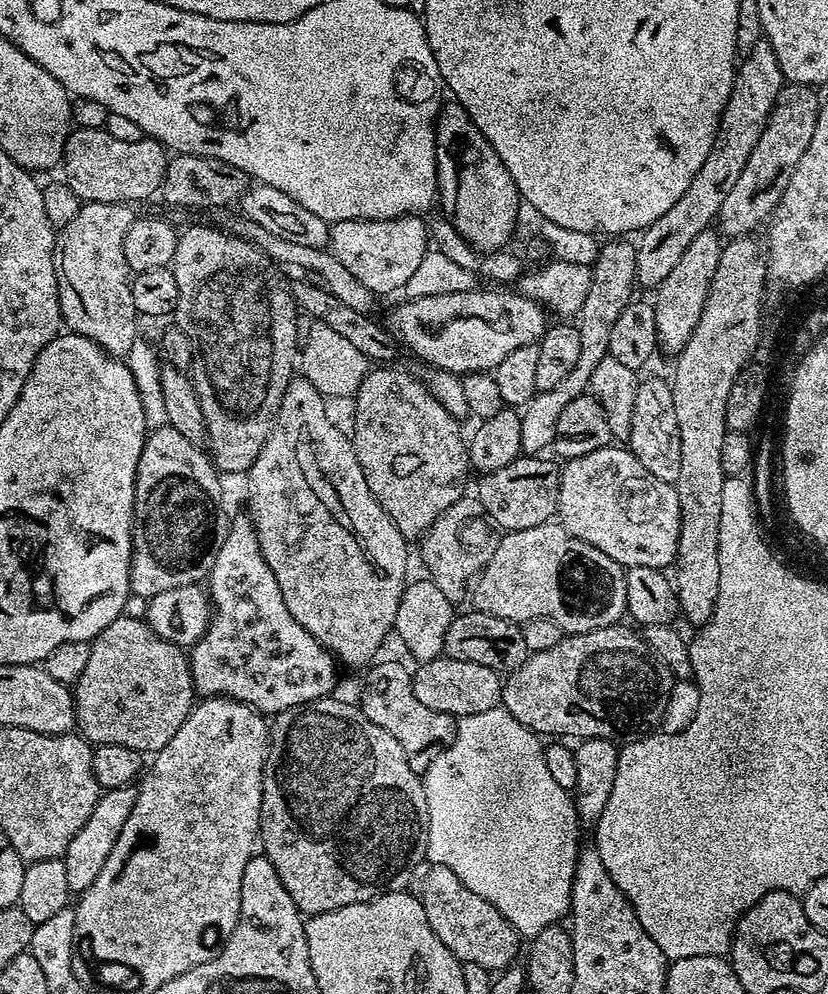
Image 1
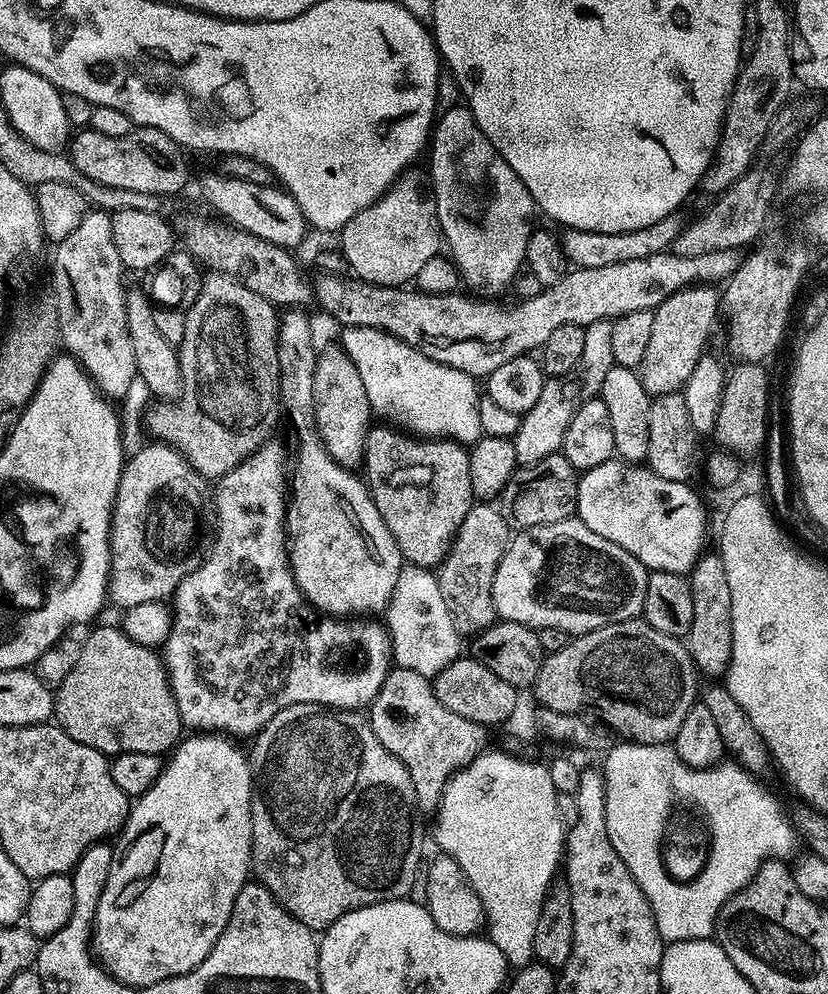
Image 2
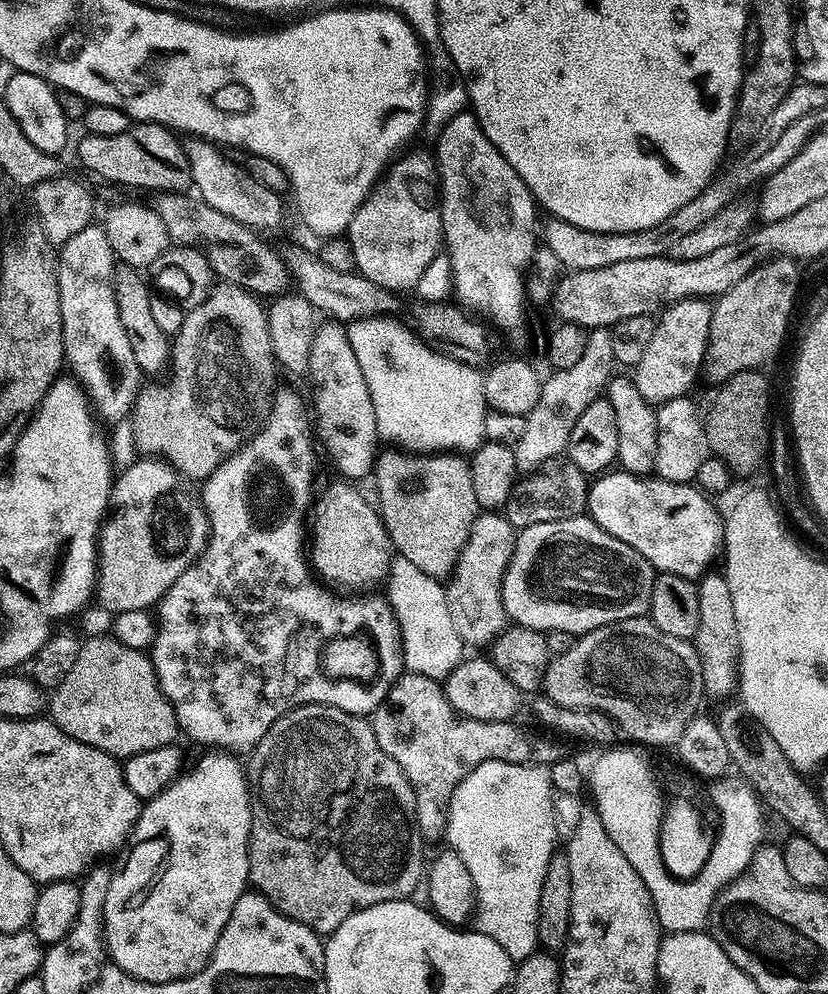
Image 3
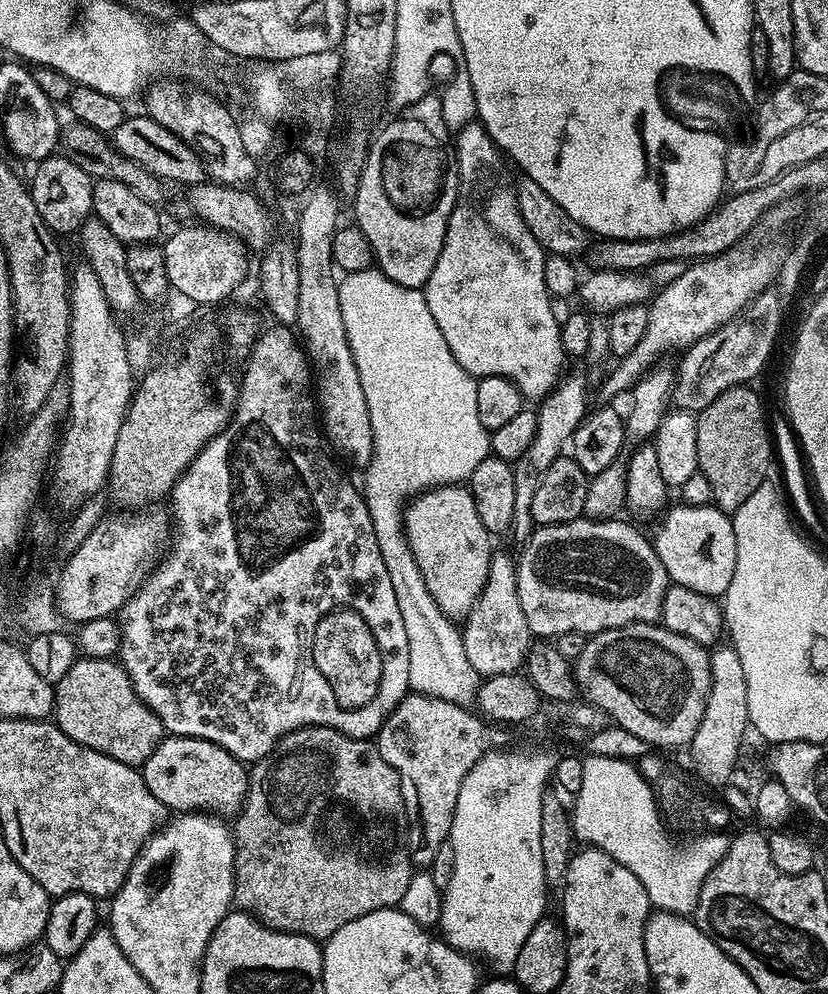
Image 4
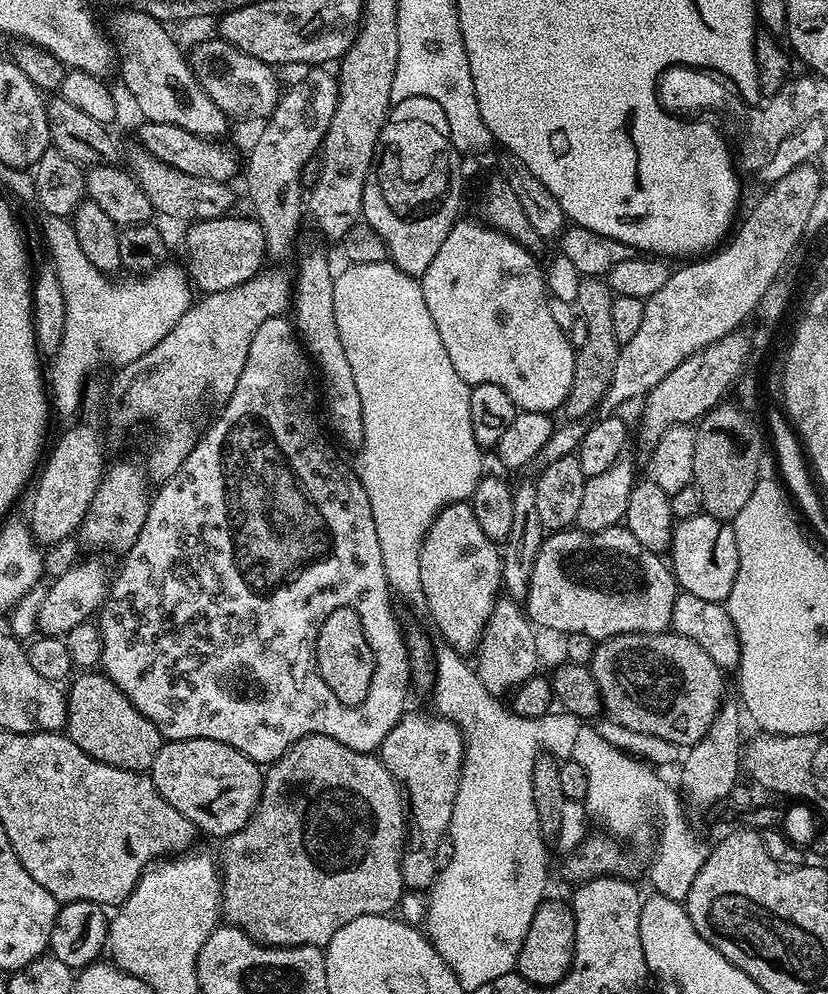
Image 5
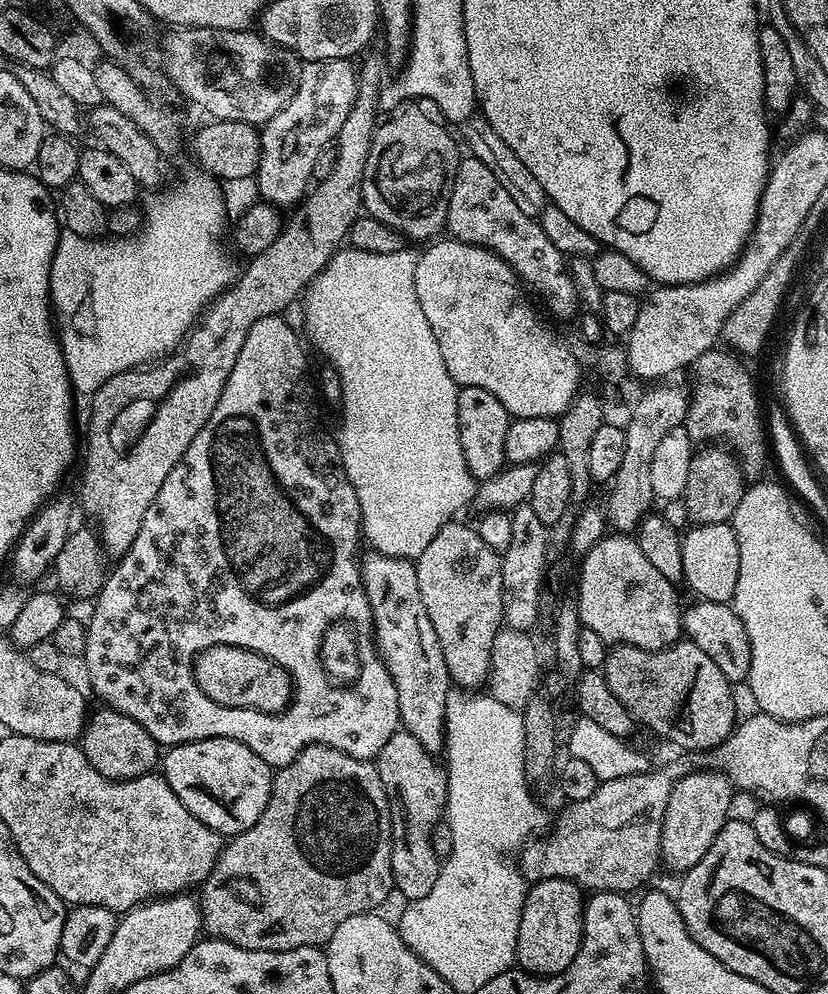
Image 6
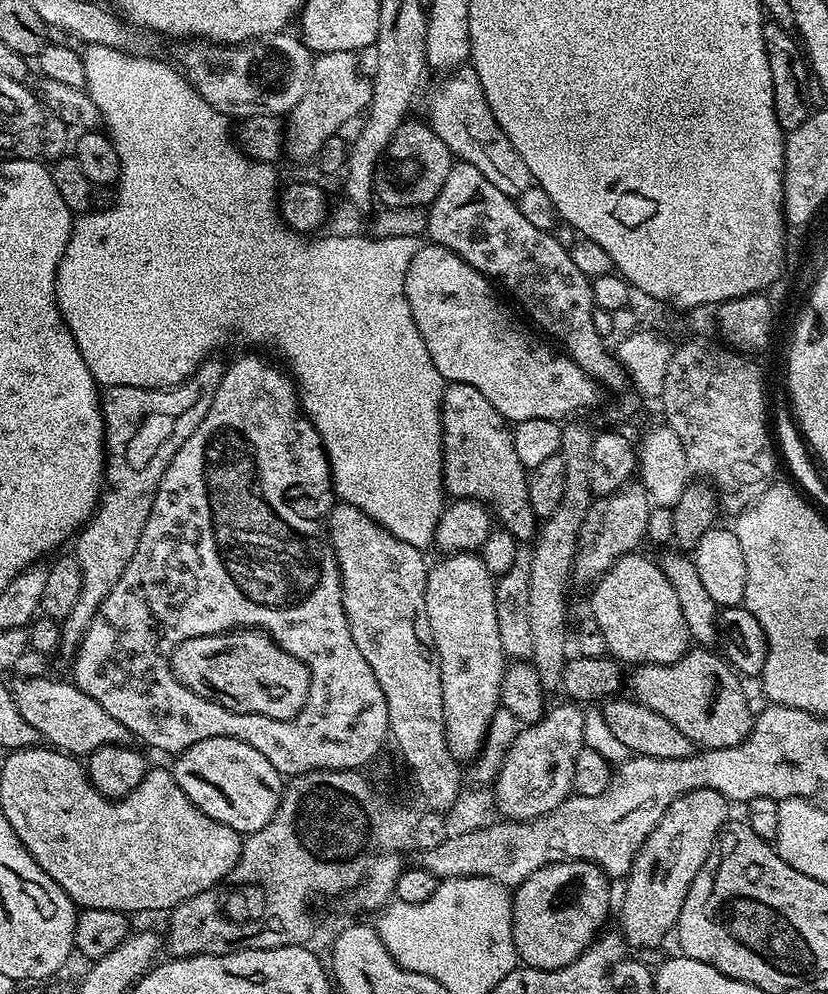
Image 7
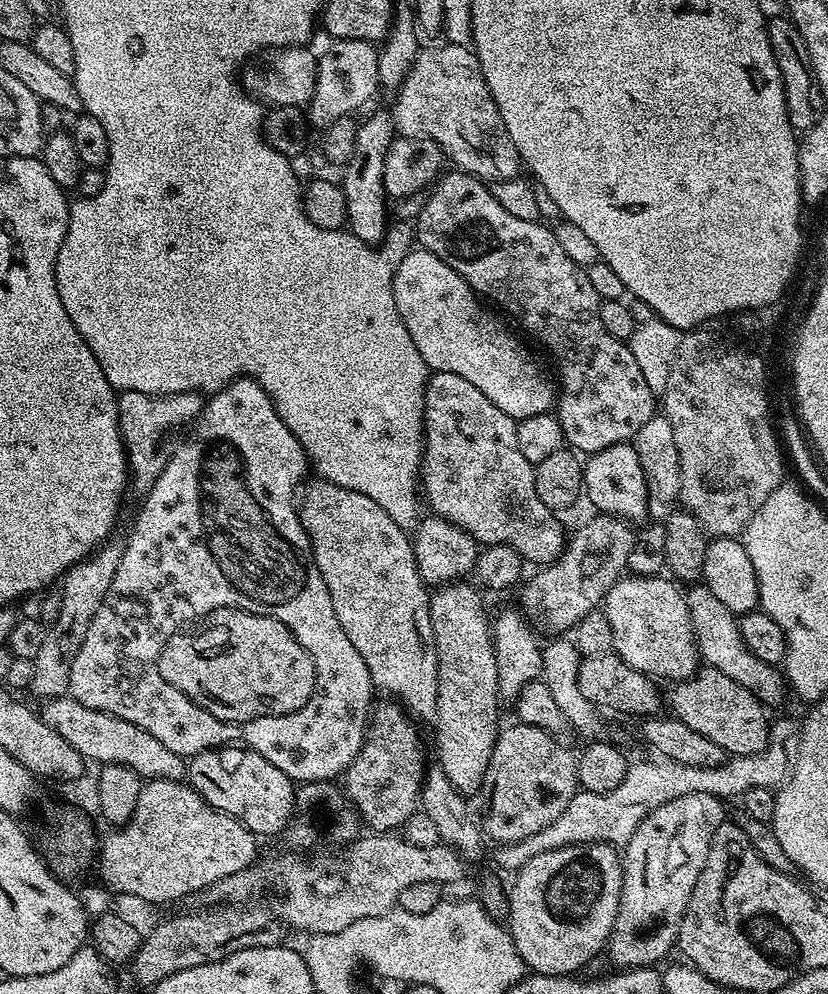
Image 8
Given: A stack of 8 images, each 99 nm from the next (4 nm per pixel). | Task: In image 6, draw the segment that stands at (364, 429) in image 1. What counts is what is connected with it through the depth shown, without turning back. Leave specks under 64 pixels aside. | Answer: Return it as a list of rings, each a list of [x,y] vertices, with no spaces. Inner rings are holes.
[[[456,523],[444,524],[442,530],[430,538],[430,546],[422,550],[414,563],[418,574],[418,594],[422,594],[422,606],[430,617],[430,626],[434,626],[434,634],[438,634],[438,646],[442,646],[442,658],[451,683],[460,690],[476,690],[479,684],[481,687],[487,681],[494,638],[504,624],[501,553],[490,550],[471,523]]]

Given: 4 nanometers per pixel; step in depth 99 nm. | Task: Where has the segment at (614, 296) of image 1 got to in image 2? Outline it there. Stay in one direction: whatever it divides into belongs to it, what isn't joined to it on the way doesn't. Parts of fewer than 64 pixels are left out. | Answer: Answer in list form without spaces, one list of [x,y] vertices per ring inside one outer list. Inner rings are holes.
[[[598,320],[587,325],[582,356],[576,367],[564,376],[545,379],[542,394],[538,394],[538,402],[534,402],[534,406],[530,406],[530,410],[520,416],[516,435],[511,437],[517,465],[537,464],[542,462],[542,458],[563,449],[564,431],[570,424],[570,418],[574,418],[576,411],[599,393],[602,382],[606,380],[606,374],[610,374],[614,367],[614,346],[610,342],[611,329],[611,320]]]

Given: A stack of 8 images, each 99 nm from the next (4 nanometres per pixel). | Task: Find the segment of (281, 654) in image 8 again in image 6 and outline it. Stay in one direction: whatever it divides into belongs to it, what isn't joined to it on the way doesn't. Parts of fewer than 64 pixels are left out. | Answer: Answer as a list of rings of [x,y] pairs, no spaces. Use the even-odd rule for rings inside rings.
[[[219,644],[196,657],[192,673],[206,698],[231,708],[282,712],[292,700],[292,677],[282,666],[262,654],[238,646]]]

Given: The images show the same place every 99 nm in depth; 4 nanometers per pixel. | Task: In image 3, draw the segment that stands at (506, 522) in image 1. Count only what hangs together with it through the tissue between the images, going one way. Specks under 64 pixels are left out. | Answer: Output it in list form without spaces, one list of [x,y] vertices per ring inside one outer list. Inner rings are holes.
[[[561,454],[542,462],[538,470],[521,475],[512,487],[502,515],[516,530],[538,526],[538,522],[558,522],[581,515],[588,507],[589,477],[567,455]]]

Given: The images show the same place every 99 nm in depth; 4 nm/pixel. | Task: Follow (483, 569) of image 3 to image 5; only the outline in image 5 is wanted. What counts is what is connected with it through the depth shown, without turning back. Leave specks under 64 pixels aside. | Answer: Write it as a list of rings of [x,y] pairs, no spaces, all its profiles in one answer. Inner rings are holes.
[[[508,596],[499,597],[480,635],[480,647],[474,653],[474,671],[491,696],[503,697],[537,675],[536,632],[525,609]]]

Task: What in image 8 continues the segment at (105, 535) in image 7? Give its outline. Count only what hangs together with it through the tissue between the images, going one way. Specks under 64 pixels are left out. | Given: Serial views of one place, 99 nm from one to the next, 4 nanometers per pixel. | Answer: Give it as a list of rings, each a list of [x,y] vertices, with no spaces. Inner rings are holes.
[[[183,392],[174,396],[119,393],[116,405],[120,415],[120,439],[128,457],[131,491],[147,494],[154,482],[158,482],[162,470],[166,470],[166,462],[170,462],[178,445],[200,419],[205,403],[205,397],[198,392]],[[105,542],[92,553],[78,561],[73,568],[69,568],[62,577],[62,585],[59,589],[62,598],[62,610],[58,610],[58,619],[54,621],[54,626],[46,629],[42,647],[38,649],[38,654],[33,658],[34,678],[32,679],[31,695],[41,696],[41,701],[53,700],[56,697],[69,695],[70,686],[70,666],[74,666],[74,658],[78,658],[78,650],[82,647],[82,641],[86,639],[86,630],[90,630],[90,622],[94,622],[94,614],[98,614],[98,606],[102,606],[102,598],[106,598],[106,590],[110,590],[110,582],[114,582],[114,574],[118,570],[118,562],[122,562],[124,544],[112,544]]]

